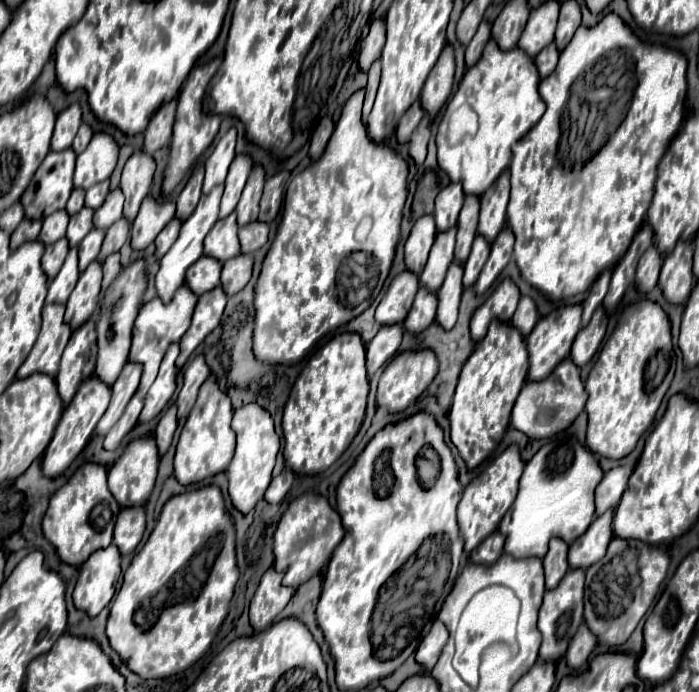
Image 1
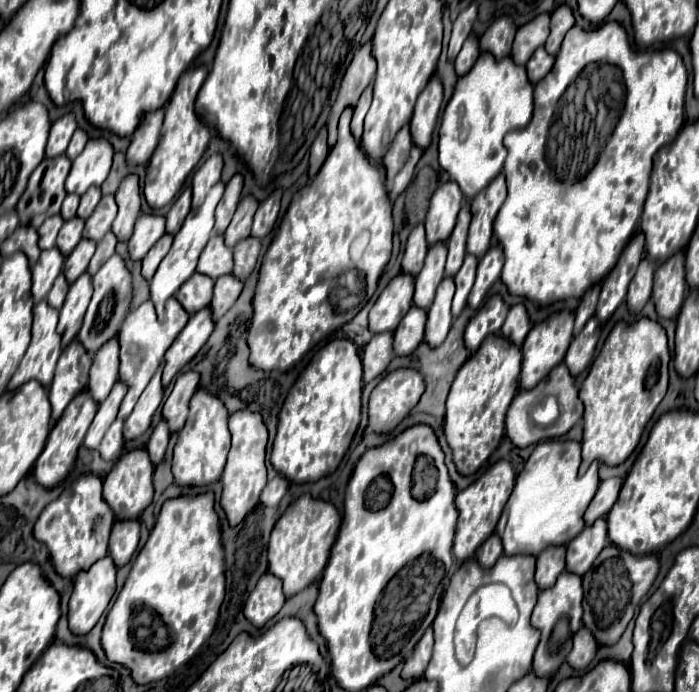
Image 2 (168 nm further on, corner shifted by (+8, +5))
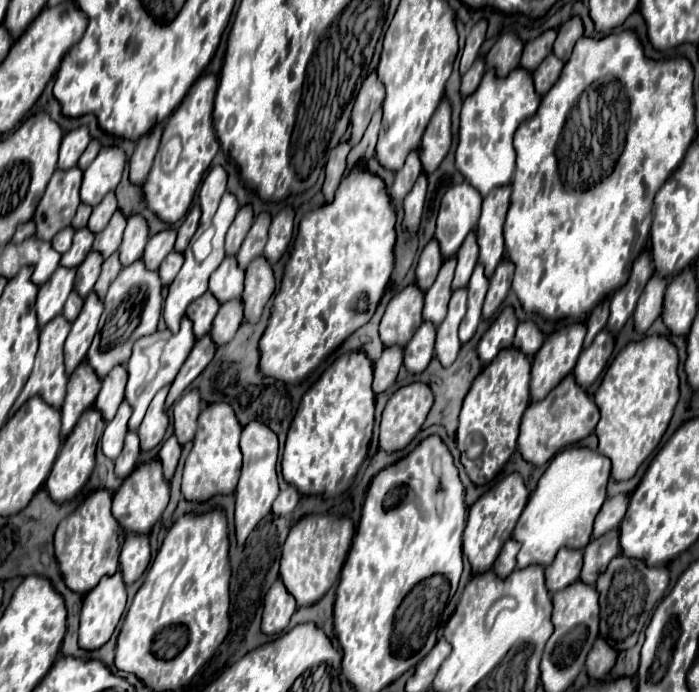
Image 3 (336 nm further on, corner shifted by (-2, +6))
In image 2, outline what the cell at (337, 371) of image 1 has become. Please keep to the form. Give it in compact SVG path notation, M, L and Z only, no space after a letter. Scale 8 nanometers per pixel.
M332 339L318 349L310 365L292 385L280 415L272 449L272 465L292 483L310 483L332 473L350 447L360 423L362 365L350 339Z

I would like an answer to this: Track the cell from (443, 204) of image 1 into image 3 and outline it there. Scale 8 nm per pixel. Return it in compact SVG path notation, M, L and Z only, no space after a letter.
M462 182L452 186L444 196L436 222L436 240L444 258L456 256L464 238L476 228L482 208L482 196L474 186Z

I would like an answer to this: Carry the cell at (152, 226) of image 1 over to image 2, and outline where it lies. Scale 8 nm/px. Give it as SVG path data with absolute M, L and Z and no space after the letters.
M140 213L140 219L136 219L134 233L128 239L128 251L134 261L142 259L148 253L148 249L164 235L164 223L166 219L162 215Z

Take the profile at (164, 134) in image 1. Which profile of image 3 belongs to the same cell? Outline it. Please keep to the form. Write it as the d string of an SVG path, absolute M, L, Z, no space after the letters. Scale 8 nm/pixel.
M158 124L150 134L146 134L138 142L138 146L136 146L136 150L134 150L132 158L130 158L130 182L136 184L136 186L140 186L144 182L144 178L148 176L148 172L152 168L152 162L154 162L158 144L160 144L162 128L164 126Z

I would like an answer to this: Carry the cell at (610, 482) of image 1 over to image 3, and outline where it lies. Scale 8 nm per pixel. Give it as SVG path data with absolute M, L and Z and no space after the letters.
M620 494L620 496L614 496L614 498L608 498L602 506L602 510L598 512L596 516L596 522L594 522L594 534L592 538L600 538L602 534L610 532L610 530L618 530L624 514L626 514L626 508L628 508L628 496Z

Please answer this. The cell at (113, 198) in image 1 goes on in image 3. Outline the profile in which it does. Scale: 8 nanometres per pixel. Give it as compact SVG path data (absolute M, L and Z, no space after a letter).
M118 210L118 212L112 216L110 224L96 236L96 240L94 240L94 250L100 252L104 258L108 258L110 254L114 254L114 252L120 248L124 228L126 228L126 218L124 218L122 212Z

